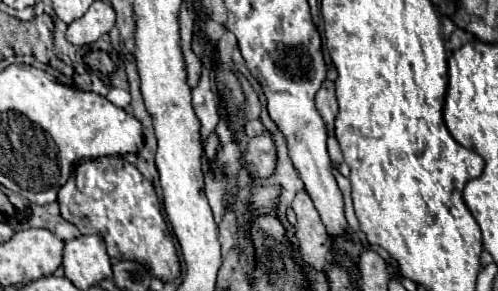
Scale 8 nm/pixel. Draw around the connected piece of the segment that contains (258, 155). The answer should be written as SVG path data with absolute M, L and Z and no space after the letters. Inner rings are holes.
M263 131L261 135L249 139L245 143L245 165L253 179L265 179L275 171L277 165L277 149L273 143L273 135Z

